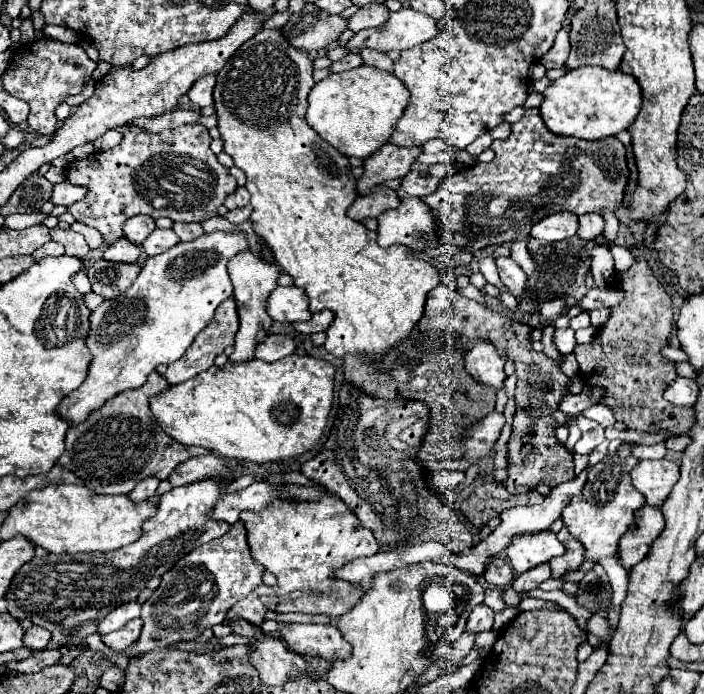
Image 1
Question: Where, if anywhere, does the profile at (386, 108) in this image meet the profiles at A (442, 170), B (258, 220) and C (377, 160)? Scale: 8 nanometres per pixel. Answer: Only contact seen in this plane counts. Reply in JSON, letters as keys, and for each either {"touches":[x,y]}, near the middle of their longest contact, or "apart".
{"A":"apart","B":{"touches":[315,130]},"C":{"touches":[375,151]}}

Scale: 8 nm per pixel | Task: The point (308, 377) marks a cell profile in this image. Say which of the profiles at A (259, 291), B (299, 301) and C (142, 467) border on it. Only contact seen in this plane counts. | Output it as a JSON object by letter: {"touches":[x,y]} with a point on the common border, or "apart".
{"A":{"touches":[240,362]},"B":"apart","C":{"touches":[166,432]}}

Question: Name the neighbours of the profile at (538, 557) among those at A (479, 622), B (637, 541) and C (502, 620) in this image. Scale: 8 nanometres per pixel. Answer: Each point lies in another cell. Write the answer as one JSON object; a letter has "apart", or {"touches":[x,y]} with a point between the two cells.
{"A":"apart","B":"apart","C":"apart"}

